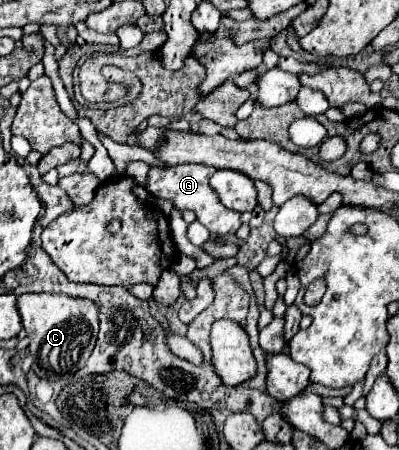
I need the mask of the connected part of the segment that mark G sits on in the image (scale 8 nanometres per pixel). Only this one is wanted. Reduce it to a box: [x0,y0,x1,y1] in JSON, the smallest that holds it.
[145,163,241,235]

